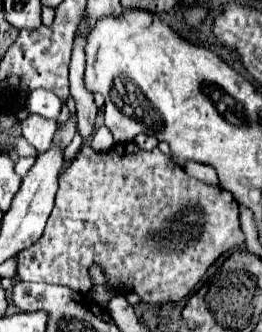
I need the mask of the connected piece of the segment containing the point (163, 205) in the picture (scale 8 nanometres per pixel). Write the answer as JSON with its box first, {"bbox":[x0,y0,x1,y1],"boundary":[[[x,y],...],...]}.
{"bbox":[18,141,244,305],"boundary":[[[134,141],[128,143],[116,143],[112,149],[96,153],[92,147],[82,145],[78,155],[72,159],[72,163],[60,173],[58,177],[58,193],[56,193],[56,205],[52,209],[52,215],[46,223],[44,235],[28,249],[18,253],[18,277],[22,281],[44,281],[44,283],[56,283],[56,285],[66,285],[74,291],[80,293],[88,293],[90,291],[90,275],[88,269],[92,263],[102,265],[102,269],[106,271],[106,275],[110,275],[110,283],[118,283],[122,287],[126,287],[126,291],[130,293],[138,293],[140,299],[146,305],[166,305],[172,301],[180,301],[182,297],[186,297],[196,283],[202,279],[202,275],[206,273],[206,269],[226,251],[244,245],[244,233],[240,229],[240,221],[238,221],[238,203],[236,199],[228,193],[222,191],[222,187],[214,187],[214,185],[206,185],[194,177],[190,177],[182,167],[178,167],[168,155],[164,155],[160,149],[152,149],[152,151],[144,151],[140,149]]]}

